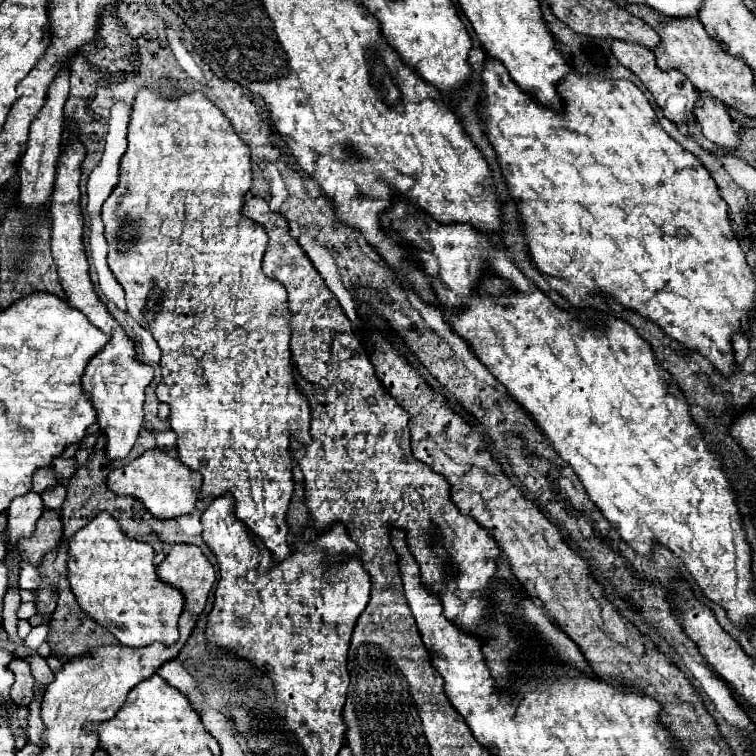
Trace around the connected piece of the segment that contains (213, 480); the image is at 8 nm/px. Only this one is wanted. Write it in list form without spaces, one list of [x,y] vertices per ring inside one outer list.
[[[142,88],[134,100],[130,124],[128,124],[128,148],[120,160],[120,182],[112,190],[110,198],[102,206],[102,220],[104,220],[104,236],[108,242],[108,266],[114,278],[126,292],[126,306],[128,314],[146,328],[162,350],[162,382],[156,388],[158,400],[170,404],[170,426],[178,434],[178,458],[188,464],[192,470],[200,472],[204,478],[202,494],[206,496],[222,496],[230,492],[236,498],[236,516],[246,522],[246,526],[264,540],[266,548],[276,556],[276,560],[284,560],[288,550],[288,526],[286,526],[286,510],[292,496],[292,462],[288,456],[290,438],[298,438],[302,444],[310,444],[310,402],[298,390],[292,372],[292,352],[290,352],[290,336],[292,336],[292,316],[288,314],[288,300],[286,288],[282,282],[268,278],[262,272],[262,256],[266,252],[268,236],[266,228],[258,222],[248,220],[242,214],[244,196],[250,192],[252,186],[252,172],[250,172],[250,150],[238,138],[228,118],[222,114],[218,106],[214,106],[202,92],[182,92],[174,98],[160,94],[154,88]]]

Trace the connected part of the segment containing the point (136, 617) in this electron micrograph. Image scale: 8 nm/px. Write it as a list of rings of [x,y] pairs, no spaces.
[[[100,512],[68,542],[68,578],[84,612],[108,628],[124,646],[142,648],[154,642],[172,646],[178,640],[178,616],[186,598],[178,588],[162,584],[154,566],[154,550],[148,542],[128,538],[118,522]]]

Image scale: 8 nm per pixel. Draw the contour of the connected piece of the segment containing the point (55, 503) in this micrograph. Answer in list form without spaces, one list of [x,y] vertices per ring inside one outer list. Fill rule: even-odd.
[[[54,486],[54,488],[48,488],[48,490],[42,492],[44,506],[52,508],[52,510],[60,510],[64,498],[66,498],[66,488],[64,486]]]

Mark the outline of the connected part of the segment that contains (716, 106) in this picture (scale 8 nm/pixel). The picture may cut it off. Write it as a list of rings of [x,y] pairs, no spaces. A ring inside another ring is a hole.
[[[700,94],[700,100],[696,104],[696,120],[702,128],[702,134],[714,142],[720,148],[732,150],[740,144],[740,130],[728,116],[728,108],[716,100],[712,100],[708,94]]]

